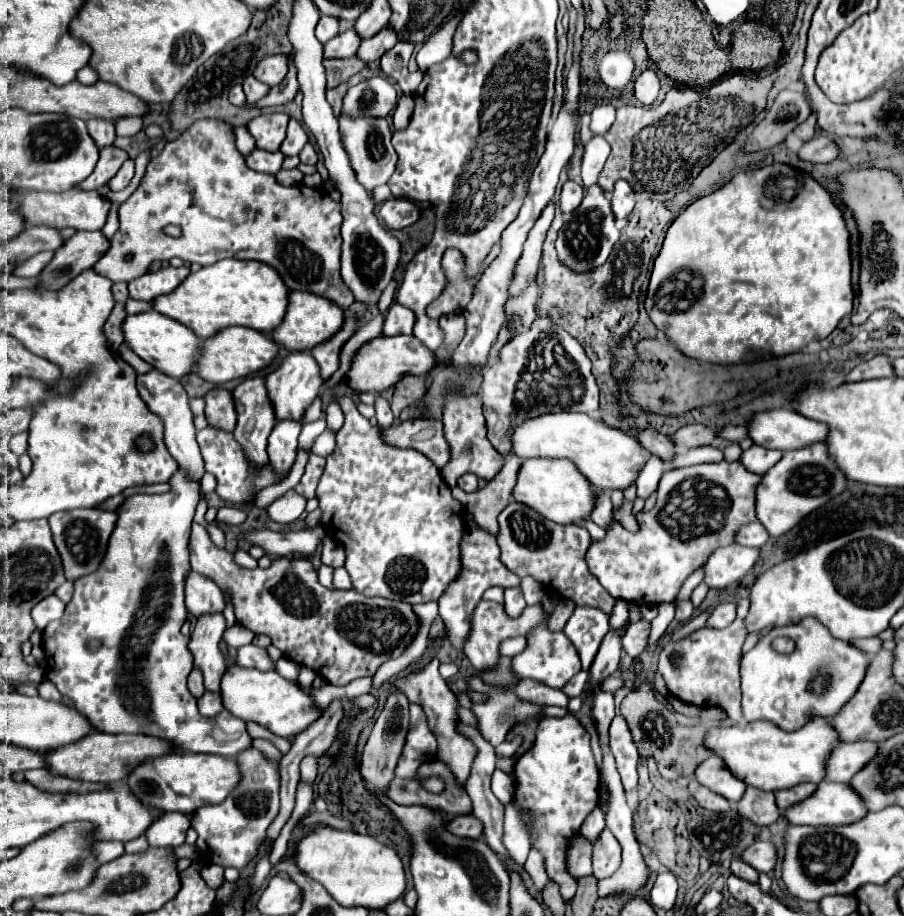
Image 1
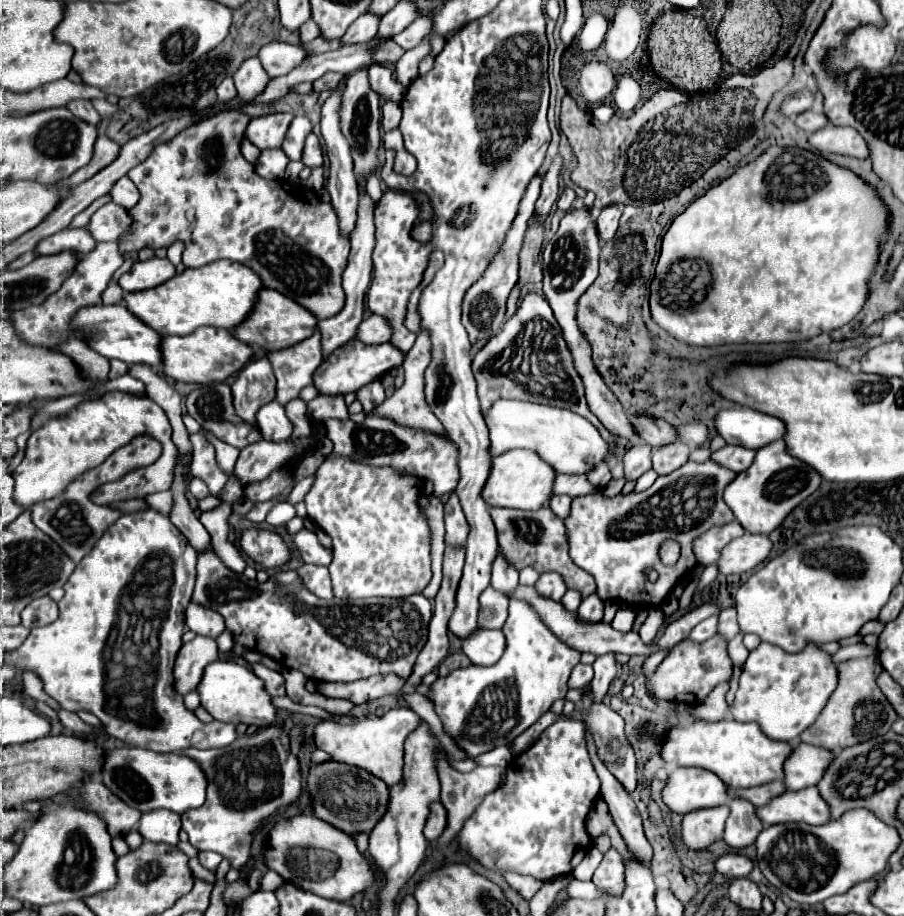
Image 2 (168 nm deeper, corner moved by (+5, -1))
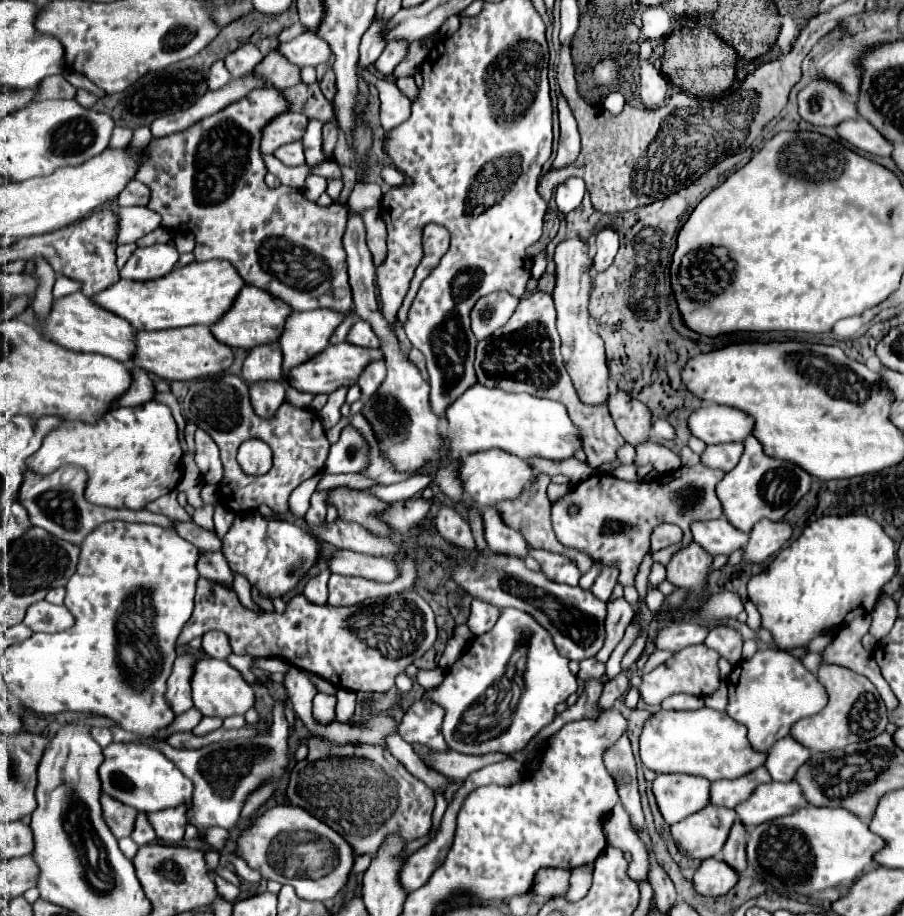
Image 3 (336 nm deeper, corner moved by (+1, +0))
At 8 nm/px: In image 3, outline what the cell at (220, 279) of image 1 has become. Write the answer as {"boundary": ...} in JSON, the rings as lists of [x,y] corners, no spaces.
{"boundary":[[[208,260],[176,268],[170,276],[150,282],[130,282],[120,278],[114,286],[102,290],[94,302],[128,320],[136,330],[166,330],[196,324],[212,326],[228,312],[242,286],[246,286],[246,282],[242,282],[242,276],[230,262]]]}

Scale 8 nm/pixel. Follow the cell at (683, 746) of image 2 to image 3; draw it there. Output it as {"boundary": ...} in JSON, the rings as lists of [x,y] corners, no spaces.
{"boundary":[[[700,708],[692,712],[656,712],[642,730],[640,736],[640,758],[646,768],[666,774],[666,772],[684,772],[694,776],[704,776],[710,782],[722,778],[742,778],[758,766],[764,766],[766,754],[750,746],[746,738],[746,726],[734,722],[726,712],[712,708]]]}

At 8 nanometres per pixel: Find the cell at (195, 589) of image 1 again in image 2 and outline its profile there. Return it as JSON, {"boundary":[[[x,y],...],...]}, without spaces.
{"boundary":[[[190,603],[190,607],[186,609],[186,625],[196,635],[204,635],[212,639],[216,639],[226,629],[222,617],[216,611],[210,611],[196,603]]]}

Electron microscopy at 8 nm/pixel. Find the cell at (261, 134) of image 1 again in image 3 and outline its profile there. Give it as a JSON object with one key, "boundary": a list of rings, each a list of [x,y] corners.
{"boundary":[[[284,112],[278,118],[272,118],[262,130],[260,150],[264,154],[272,154],[276,148],[300,140],[306,130],[306,124],[308,118],[298,112]]]}

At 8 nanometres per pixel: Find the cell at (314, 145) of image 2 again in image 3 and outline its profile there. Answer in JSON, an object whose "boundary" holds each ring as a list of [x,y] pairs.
{"boundary":[[[330,120],[324,124],[322,128],[322,140],[324,140],[324,154],[330,158],[332,156],[332,150],[336,146],[336,136],[338,136],[338,126],[336,126],[336,120]]]}

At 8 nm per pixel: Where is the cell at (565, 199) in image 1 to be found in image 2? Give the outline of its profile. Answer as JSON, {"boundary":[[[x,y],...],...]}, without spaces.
{"boundary":[[[566,187],[566,189],[560,193],[556,207],[558,207],[560,211],[568,211],[568,209],[572,209],[572,205],[574,205],[574,199],[576,199],[576,193],[574,193],[574,189]]]}

